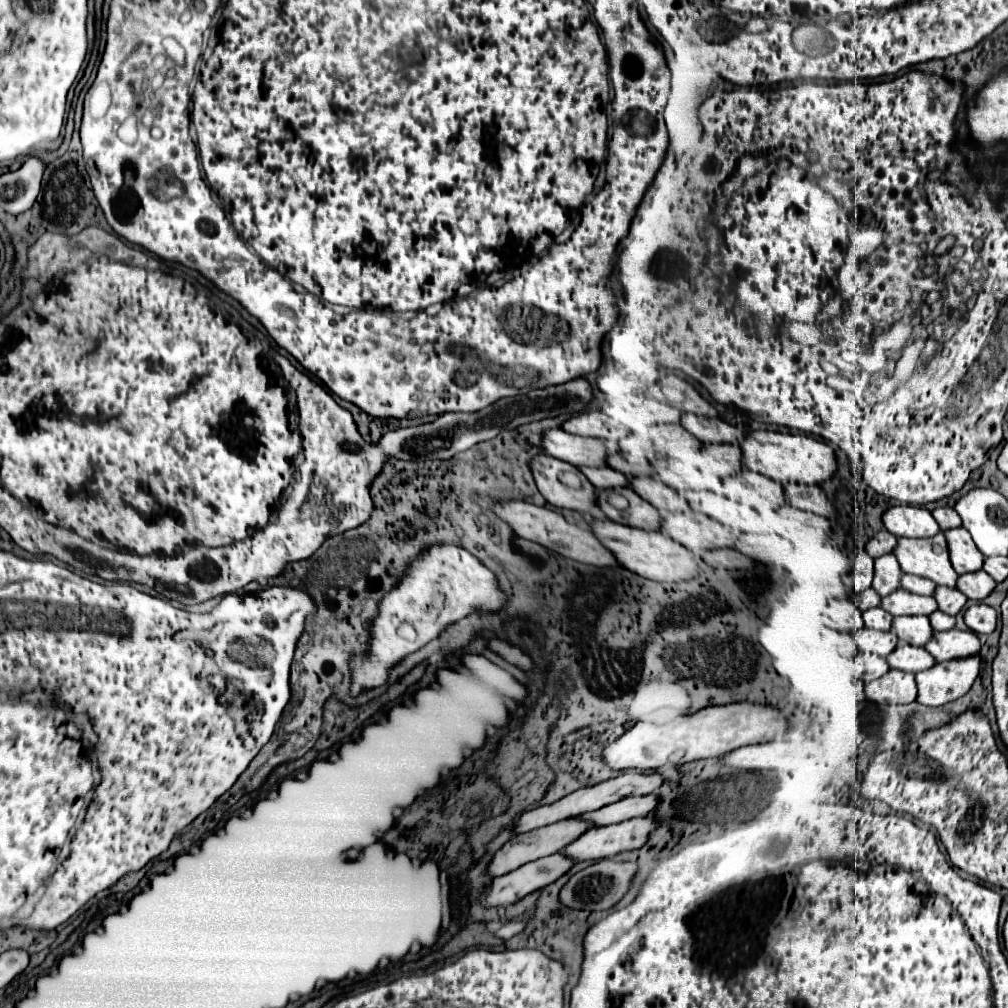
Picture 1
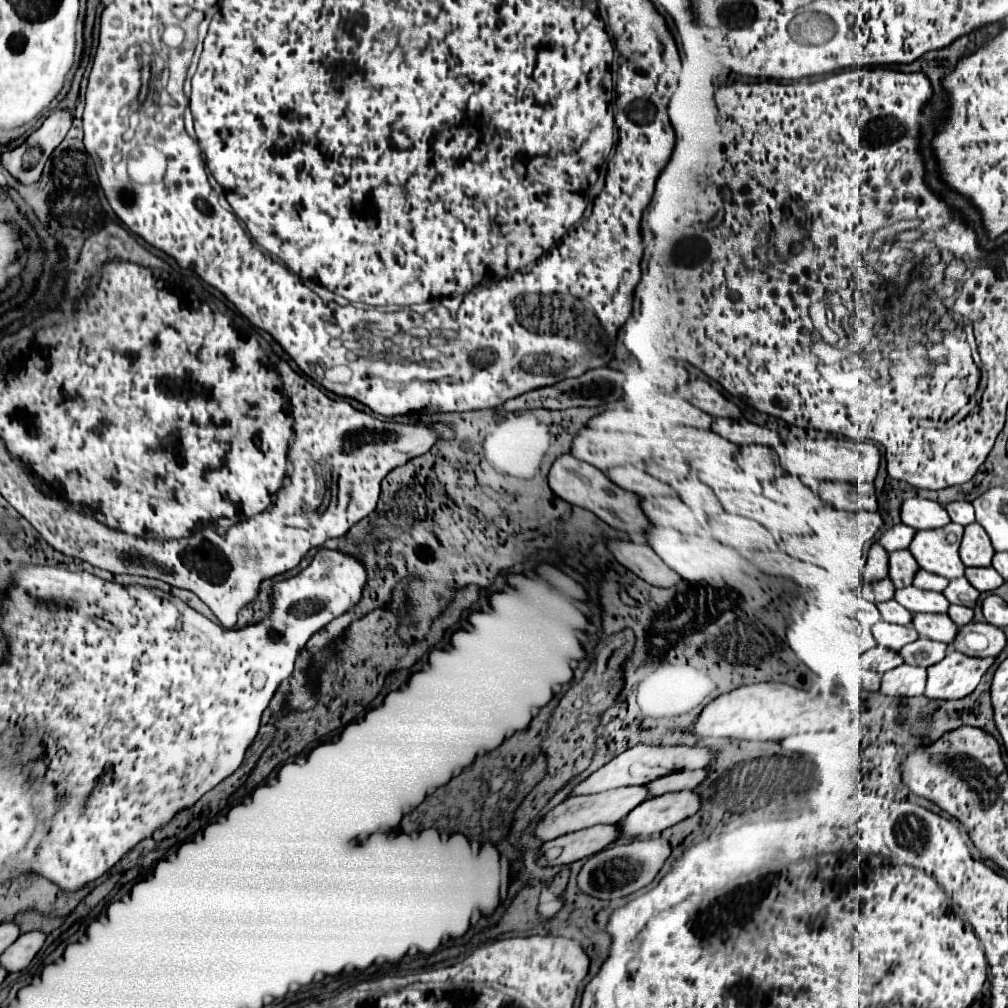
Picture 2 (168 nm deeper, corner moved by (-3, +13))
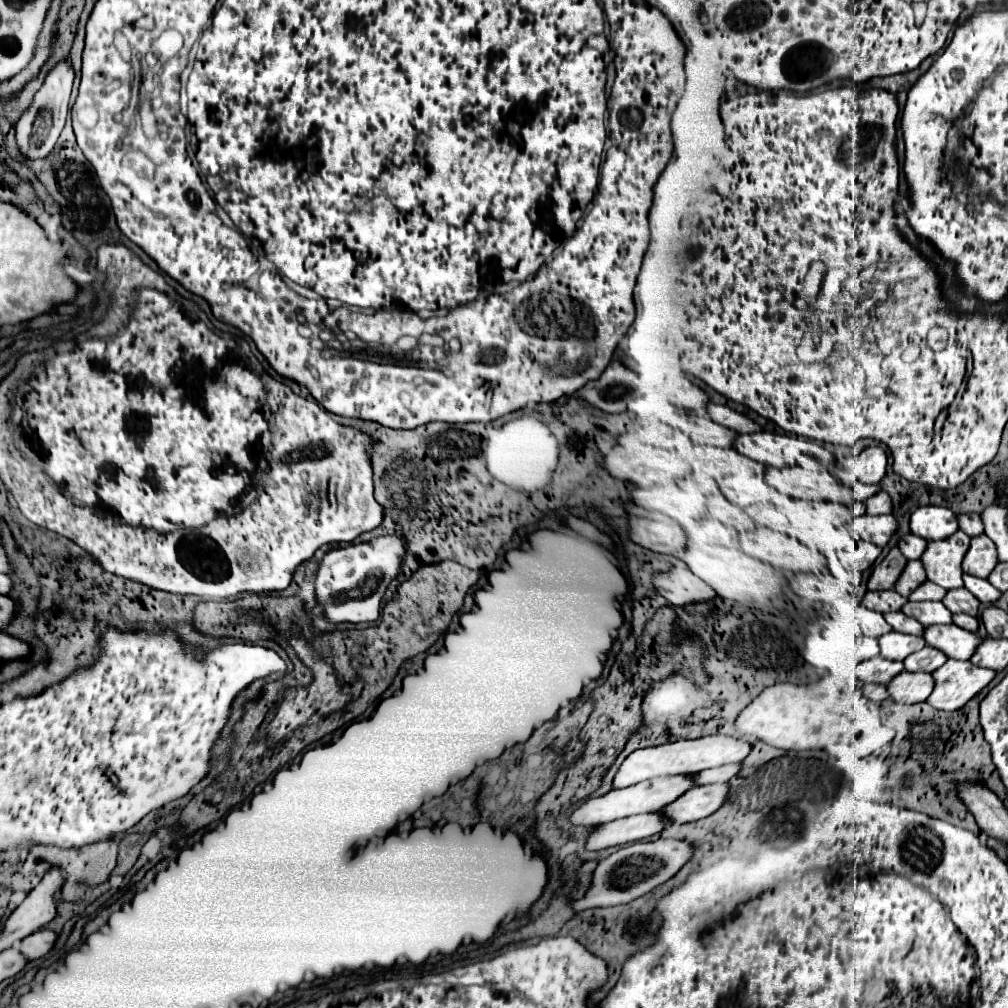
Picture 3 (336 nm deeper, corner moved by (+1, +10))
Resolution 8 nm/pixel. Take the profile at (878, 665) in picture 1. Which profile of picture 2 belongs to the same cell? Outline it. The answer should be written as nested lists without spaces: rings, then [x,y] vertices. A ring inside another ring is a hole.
[[[874,649],[874,661],[872,661],[872,671],[876,671],[876,673],[886,673],[886,671],[890,671],[890,669],[894,669],[894,667],[898,667],[898,665],[902,665],[904,661],[902,661],[902,657],[900,657],[900,653],[896,653],[896,651],[890,651],[890,649]]]

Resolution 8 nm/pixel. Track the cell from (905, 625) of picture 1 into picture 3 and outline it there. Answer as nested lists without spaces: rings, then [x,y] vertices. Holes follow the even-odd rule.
[[[934,624],[924,630],[924,640],[928,646],[942,650],[948,658],[970,660],[980,638],[974,632],[962,630],[956,624]]]

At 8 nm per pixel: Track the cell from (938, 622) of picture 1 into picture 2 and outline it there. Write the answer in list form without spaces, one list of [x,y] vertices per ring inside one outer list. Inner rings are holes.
[[[950,605],[948,615],[952,617],[952,621],[956,625],[968,625],[974,619],[974,611],[970,607],[962,607],[962,605]]]

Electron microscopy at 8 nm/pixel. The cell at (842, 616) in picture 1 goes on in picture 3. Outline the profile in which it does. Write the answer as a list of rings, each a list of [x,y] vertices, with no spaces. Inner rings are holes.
[[[868,608],[860,610],[860,626],[862,626],[862,632],[866,636],[872,636],[872,638],[878,638],[878,636],[882,636],[882,634],[892,630],[892,628],[888,628],[886,620],[882,618],[882,614],[878,614],[874,610],[868,610]]]

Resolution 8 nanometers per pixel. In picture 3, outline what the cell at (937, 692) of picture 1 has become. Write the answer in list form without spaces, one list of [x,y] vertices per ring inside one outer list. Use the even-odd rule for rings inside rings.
[[[948,658],[944,666],[932,672],[934,690],[926,702],[938,710],[958,710],[988,686],[994,674],[988,668],[974,666],[970,660]]]

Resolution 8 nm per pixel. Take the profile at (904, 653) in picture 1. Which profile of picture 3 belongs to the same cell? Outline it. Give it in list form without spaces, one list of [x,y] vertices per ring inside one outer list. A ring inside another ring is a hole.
[[[924,646],[922,650],[914,652],[912,656],[908,656],[904,660],[904,668],[908,672],[934,672],[936,668],[940,668],[948,658],[944,656],[944,652],[932,648],[932,646]]]

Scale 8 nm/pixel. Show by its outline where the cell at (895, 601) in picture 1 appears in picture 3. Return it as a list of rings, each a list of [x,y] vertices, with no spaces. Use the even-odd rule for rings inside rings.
[[[908,600],[902,606],[902,612],[910,618],[916,618],[922,626],[928,624],[950,624],[952,622],[952,614],[950,610],[942,604],[942,602],[912,602]]]

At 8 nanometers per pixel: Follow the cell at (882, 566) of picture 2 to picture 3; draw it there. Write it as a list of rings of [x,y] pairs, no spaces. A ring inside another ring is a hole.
[[[892,548],[874,568],[868,578],[868,590],[888,590],[894,586],[896,578],[900,576],[906,558],[900,554],[898,548]]]

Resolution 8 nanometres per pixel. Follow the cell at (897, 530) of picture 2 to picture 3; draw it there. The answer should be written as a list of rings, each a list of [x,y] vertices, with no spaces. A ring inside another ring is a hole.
[[[906,534],[898,540],[898,548],[908,560],[920,558],[920,552],[924,552],[924,544],[926,544],[926,540],[916,534]]]

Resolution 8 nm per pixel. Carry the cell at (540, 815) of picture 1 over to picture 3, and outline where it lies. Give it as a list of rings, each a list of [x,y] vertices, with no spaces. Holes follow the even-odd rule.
[[[704,736],[696,740],[678,740],[672,744],[660,744],[650,748],[634,750],[618,768],[612,786],[614,788],[628,788],[632,784],[656,778],[656,776],[676,776],[676,774],[696,774],[706,768],[716,768],[722,764],[742,762],[748,756],[750,744],[746,740],[730,738],[730,736]]]

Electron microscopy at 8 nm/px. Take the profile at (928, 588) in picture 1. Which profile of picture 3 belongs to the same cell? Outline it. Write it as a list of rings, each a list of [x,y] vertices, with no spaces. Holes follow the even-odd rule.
[[[926,580],[922,582],[912,594],[908,600],[914,600],[914,602],[924,602],[924,600],[942,600],[946,594],[946,588],[940,588],[938,584]]]

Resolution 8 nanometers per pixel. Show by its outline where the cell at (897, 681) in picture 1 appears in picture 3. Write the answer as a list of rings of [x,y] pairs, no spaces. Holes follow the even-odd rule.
[[[900,672],[888,684],[888,694],[894,702],[916,704],[924,702],[932,692],[932,676],[928,672]]]

